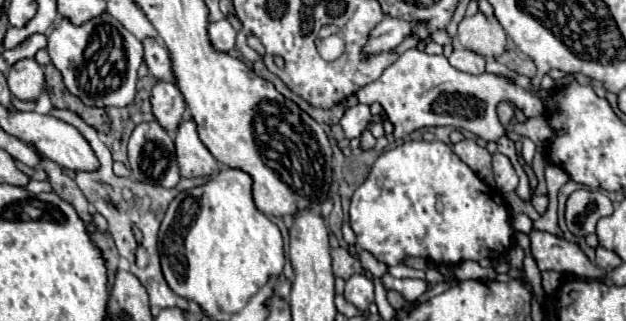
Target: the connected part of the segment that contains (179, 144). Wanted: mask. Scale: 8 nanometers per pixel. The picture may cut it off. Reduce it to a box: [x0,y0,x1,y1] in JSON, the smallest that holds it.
[175,117,219,177]

